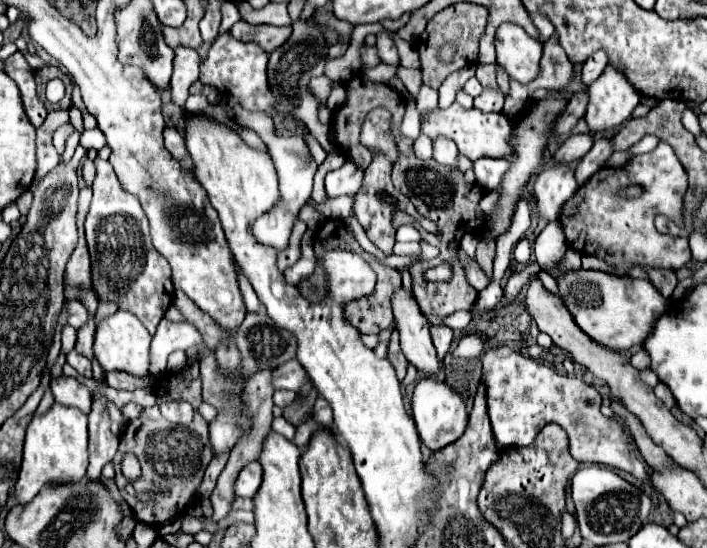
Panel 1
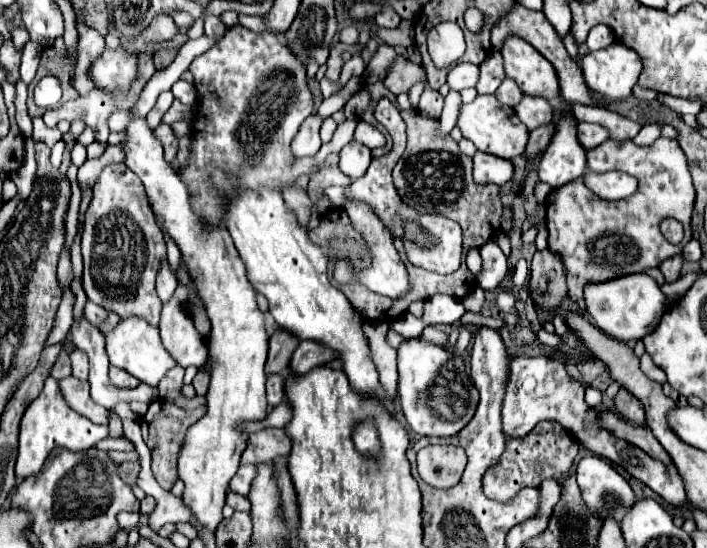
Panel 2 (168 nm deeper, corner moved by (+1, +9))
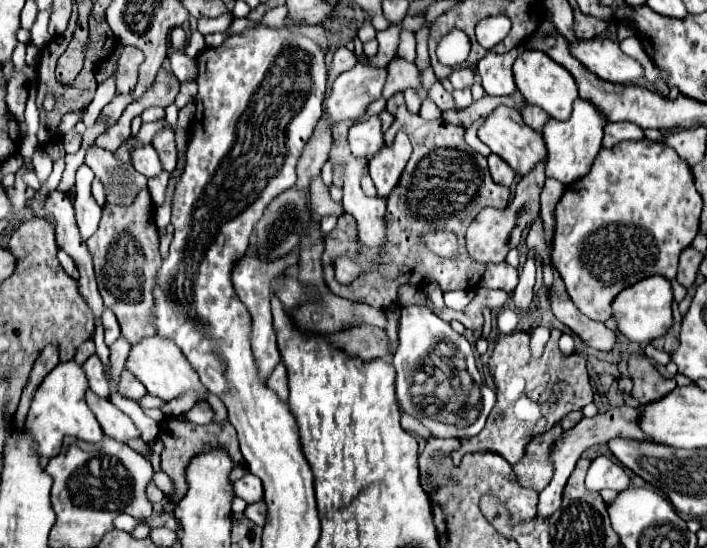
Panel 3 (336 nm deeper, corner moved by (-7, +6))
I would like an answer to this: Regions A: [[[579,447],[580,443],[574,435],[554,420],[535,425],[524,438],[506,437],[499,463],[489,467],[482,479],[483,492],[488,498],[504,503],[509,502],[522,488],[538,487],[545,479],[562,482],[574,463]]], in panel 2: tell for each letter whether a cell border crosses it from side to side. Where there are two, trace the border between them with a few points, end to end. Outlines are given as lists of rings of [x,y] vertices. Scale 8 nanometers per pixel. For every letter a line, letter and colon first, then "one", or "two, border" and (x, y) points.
A: one

